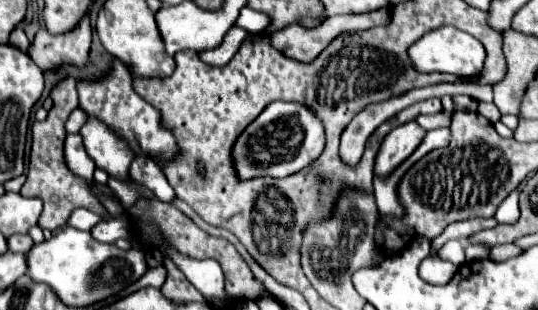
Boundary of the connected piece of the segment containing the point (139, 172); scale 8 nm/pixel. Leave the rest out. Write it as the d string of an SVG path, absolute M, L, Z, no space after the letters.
M137 156L130 165L129 175L131 179L150 189L160 201L171 203L176 198L173 188L151 158Z

